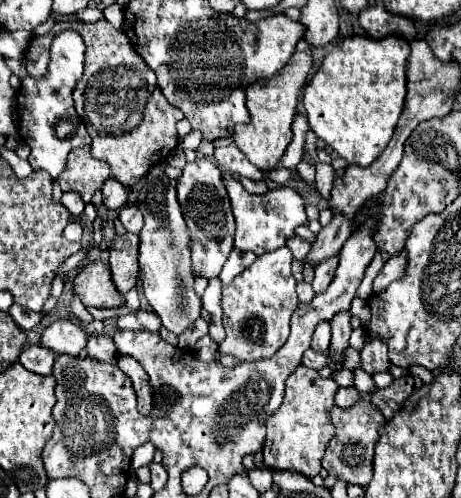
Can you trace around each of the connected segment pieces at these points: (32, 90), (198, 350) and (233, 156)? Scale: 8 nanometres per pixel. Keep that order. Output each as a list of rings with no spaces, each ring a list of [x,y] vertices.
[[[62,31],[54,37],[50,47],[48,73],[42,79],[26,75],[18,91],[18,127],[22,141],[32,149],[28,163],[32,169],[44,169],[54,179],[66,169],[66,157],[76,147],[90,145],[90,135],[80,121],[72,91],[84,75],[84,41],[76,31]]]
[[[204,335],[204,337],[196,343],[194,353],[196,353],[196,357],[198,357],[200,361],[210,363],[210,361],[214,361],[214,357],[216,357],[216,349],[218,349],[218,345],[210,339],[210,335]]]
[[[230,143],[226,147],[218,147],[214,151],[214,159],[222,169],[226,169],[230,173],[236,173],[240,177],[248,177],[248,179],[254,179],[254,181],[264,179],[264,173],[258,167],[254,167],[234,143]]]

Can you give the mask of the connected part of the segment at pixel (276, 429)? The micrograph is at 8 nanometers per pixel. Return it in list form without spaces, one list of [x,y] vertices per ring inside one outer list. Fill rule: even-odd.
[[[298,367],[296,373],[292,373],[288,379],[286,379],[286,395],[284,395],[284,401],[282,405],[278,407],[278,411],[266,421],[266,443],[264,443],[264,449],[262,449],[262,455],[264,455],[264,465],[272,471],[298,471],[302,475],[306,475],[308,479],[314,479],[322,465],[322,455],[326,453],[326,447],[328,443],[332,441],[332,437],[336,435],[336,427],[330,419],[330,411],[334,409],[334,395],[336,391],[340,389],[340,385],[334,381],[334,377],[328,377],[328,379],[322,379],[318,377],[318,371],[314,369],[308,369],[308,367]]]

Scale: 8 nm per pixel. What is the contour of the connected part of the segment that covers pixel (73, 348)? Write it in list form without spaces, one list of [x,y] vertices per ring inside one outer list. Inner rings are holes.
[[[64,323],[62,335],[56,335],[54,339],[40,339],[40,345],[46,349],[52,349],[54,353],[68,353],[68,355],[78,355],[80,351],[86,349],[88,335],[86,331],[76,325],[76,323]]]

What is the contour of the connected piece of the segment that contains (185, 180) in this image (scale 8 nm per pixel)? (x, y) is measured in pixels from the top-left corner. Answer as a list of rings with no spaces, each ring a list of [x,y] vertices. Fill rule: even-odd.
[[[198,157],[194,163],[186,163],[184,173],[178,179],[176,191],[178,191],[182,215],[192,239],[190,243],[192,273],[196,277],[214,279],[220,275],[222,265],[226,263],[234,243],[234,217],[232,217],[228,193],[224,189],[222,173],[216,167],[216,163],[212,163],[212,159]]]

